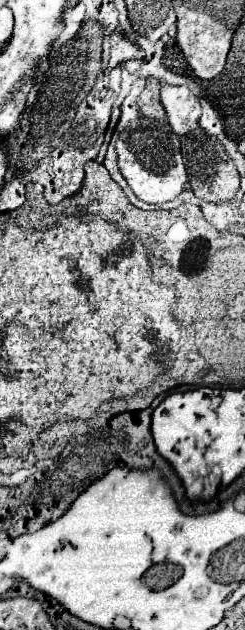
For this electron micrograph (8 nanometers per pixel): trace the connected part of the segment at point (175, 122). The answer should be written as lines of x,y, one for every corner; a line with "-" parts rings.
161,84
161,104
167,112
167,120
175,134
183,136
199,122
201,104
197,96
187,86

